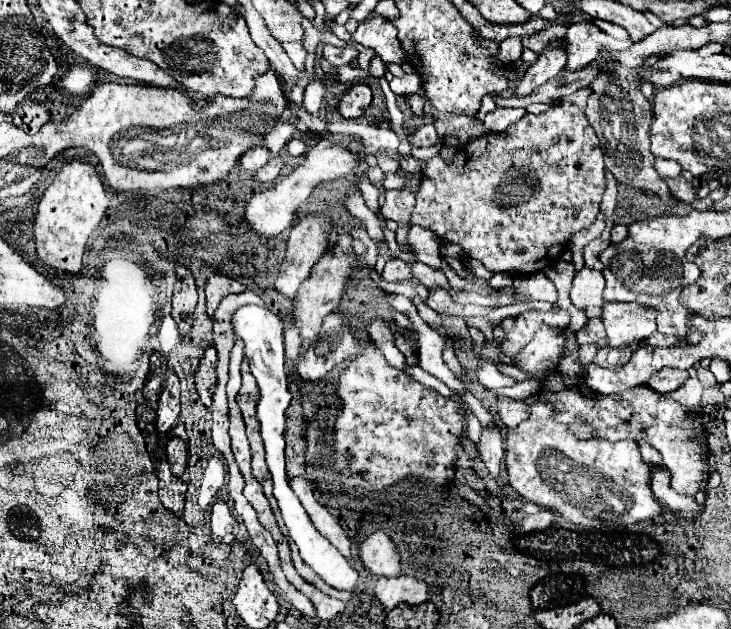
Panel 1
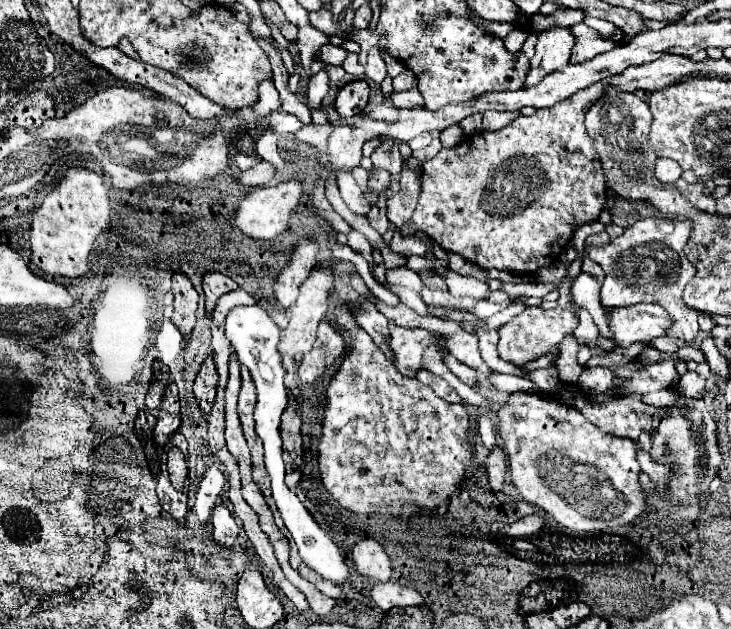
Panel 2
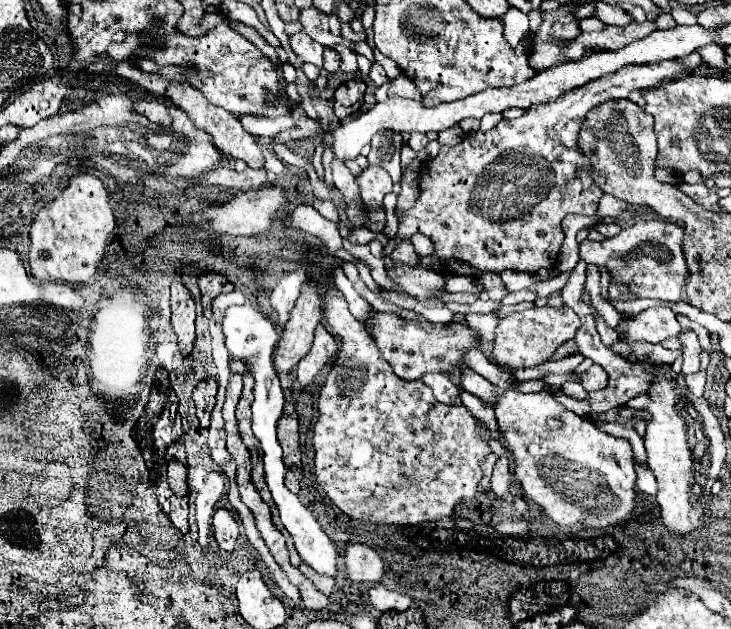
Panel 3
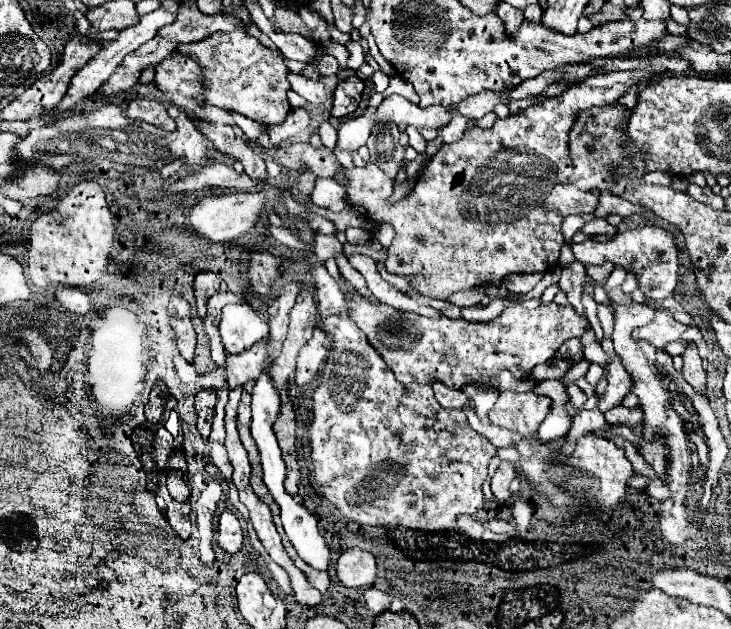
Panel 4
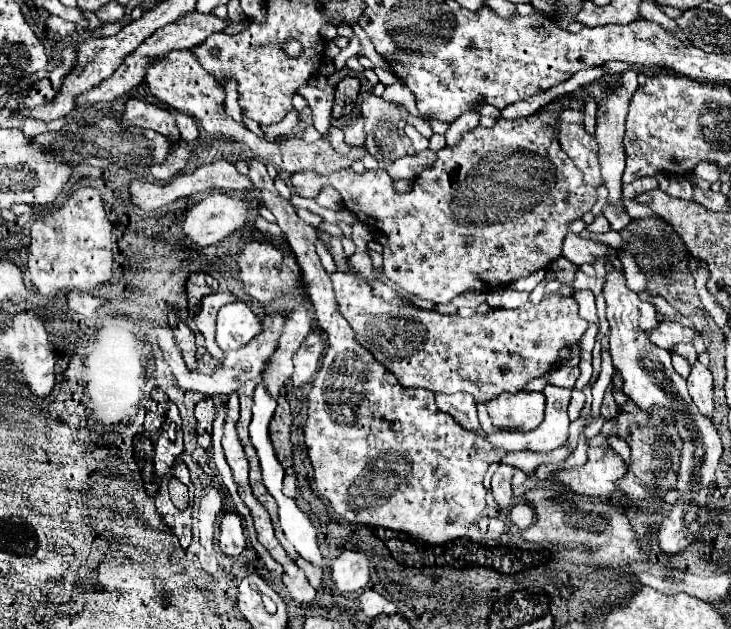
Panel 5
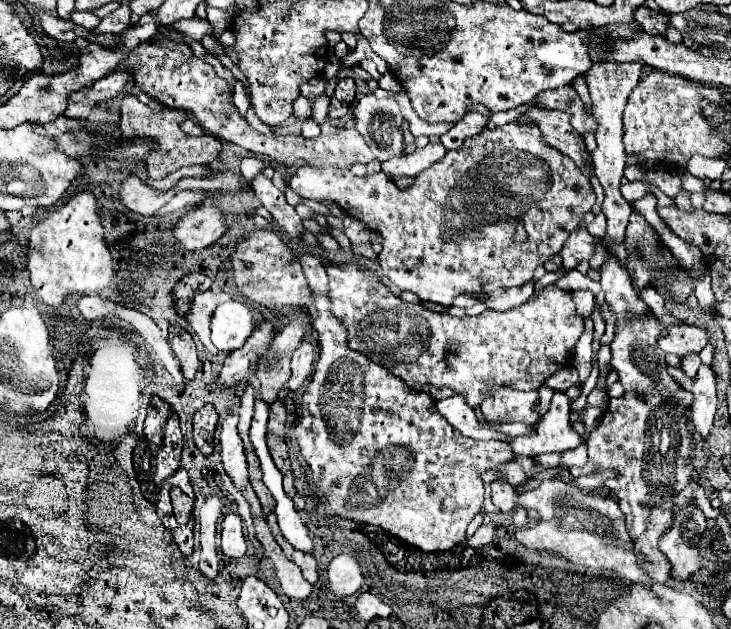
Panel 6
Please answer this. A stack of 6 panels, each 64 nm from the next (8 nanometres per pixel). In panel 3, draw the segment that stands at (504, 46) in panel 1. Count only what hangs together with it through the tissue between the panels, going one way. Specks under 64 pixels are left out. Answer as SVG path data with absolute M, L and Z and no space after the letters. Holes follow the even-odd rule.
M508 8L508 16L502 18L502 22L504 22L504 38L512 48L516 48L518 42L530 32L528 16L524 12L518 12L516 8Z

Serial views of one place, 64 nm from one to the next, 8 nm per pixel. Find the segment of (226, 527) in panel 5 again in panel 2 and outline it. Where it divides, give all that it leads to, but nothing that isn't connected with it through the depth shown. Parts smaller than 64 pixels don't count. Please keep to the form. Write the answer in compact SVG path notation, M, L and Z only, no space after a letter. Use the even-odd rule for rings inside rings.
M216 506L214 514L211 511L211 516L214 528L210 528L210 536L214 536L214 540L220 546L230 548L238 536L238 524L236 524L236 520L232 518L232 514L230 514L230 510L226 506Z

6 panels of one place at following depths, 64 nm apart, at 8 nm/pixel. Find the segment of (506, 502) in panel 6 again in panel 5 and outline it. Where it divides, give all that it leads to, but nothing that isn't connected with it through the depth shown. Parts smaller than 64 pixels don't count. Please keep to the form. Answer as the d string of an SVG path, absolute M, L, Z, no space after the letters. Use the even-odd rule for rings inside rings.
M500 464L492 476L492 496L500 508L512 506L512 486L510 486L512 474L514 474L512 466Z

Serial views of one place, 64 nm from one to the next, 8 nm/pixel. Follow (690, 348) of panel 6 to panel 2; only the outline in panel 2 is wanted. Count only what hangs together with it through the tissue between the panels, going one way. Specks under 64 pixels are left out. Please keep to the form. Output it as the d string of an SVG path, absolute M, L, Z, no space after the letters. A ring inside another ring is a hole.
M634 304L628 308L612 308L608 312L614 342L622 348L634 342L650 342L664 336L672 326L672 318L660 304Z

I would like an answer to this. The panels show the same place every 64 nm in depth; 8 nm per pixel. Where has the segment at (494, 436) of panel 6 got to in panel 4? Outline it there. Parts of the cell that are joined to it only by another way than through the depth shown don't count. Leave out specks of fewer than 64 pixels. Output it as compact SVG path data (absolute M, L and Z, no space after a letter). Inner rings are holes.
M434 382L432 384L432 390L434 390L434 394L436 394L436 400L438 400L438 404L442 406L442 408L458 408L458 410L464 410L464 408L474 408L474 402L472 402L472 398L468 398L464 392L460 392L460 390L450 390L450 388L446 388L444 384L440 384L440 382Z

